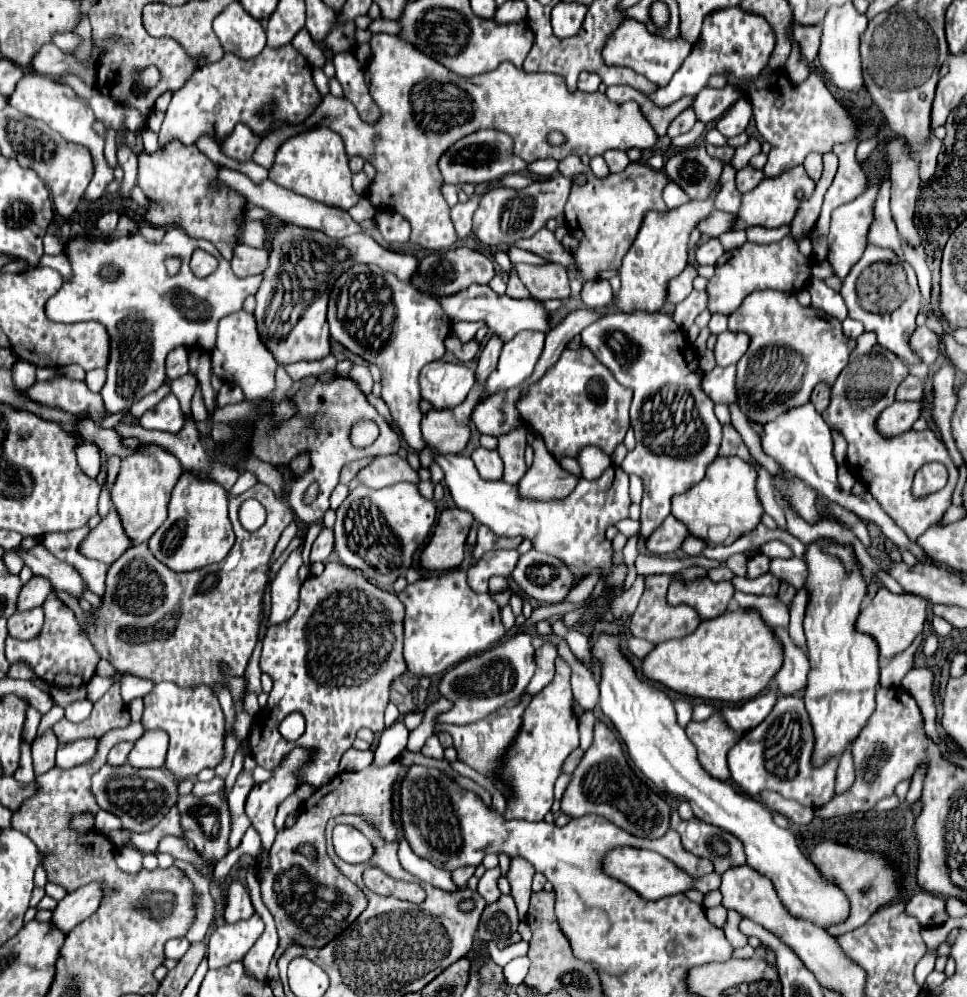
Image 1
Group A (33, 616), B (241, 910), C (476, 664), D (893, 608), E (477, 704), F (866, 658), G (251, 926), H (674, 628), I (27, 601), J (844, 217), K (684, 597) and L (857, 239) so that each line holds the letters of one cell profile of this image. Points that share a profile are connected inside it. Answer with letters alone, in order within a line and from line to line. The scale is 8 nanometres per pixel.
A
B
C E
D
F
G
H
I
J L
K

